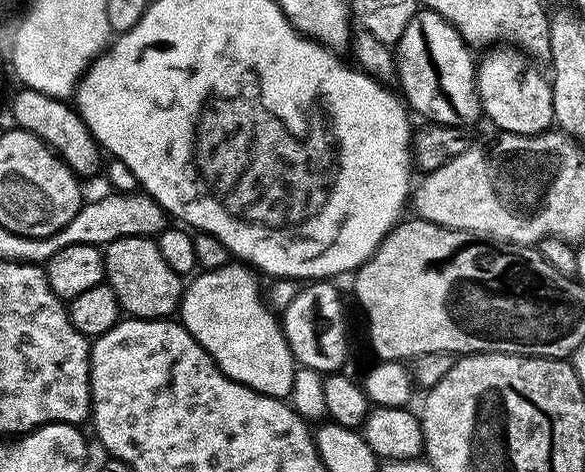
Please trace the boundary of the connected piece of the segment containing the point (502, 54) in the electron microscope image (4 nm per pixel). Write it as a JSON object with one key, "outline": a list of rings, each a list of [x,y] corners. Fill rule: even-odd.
{"outline":[[[502,44],[497,48],[490,48],[485,51],[482,60],[477,63],[477,89],[478,99],[481,102],[481,113],[498,125],[499,131],[507,130],[513,134],[542,134],[545,130],[555,125],[552,108],[551,79],[545,74],[542,75],[533,66],[531,59],[523,51],[509,45]]]}

